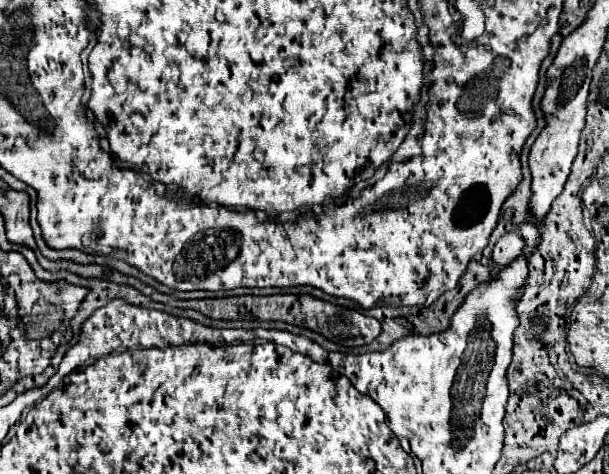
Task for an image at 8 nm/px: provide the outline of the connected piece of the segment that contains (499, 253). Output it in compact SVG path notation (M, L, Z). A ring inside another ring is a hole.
M506 233L498 239L498 243L494 245L494 253L492 259L498 265L506 265L510 261L514 261L520 253L522 253L522 239L516 233Z

